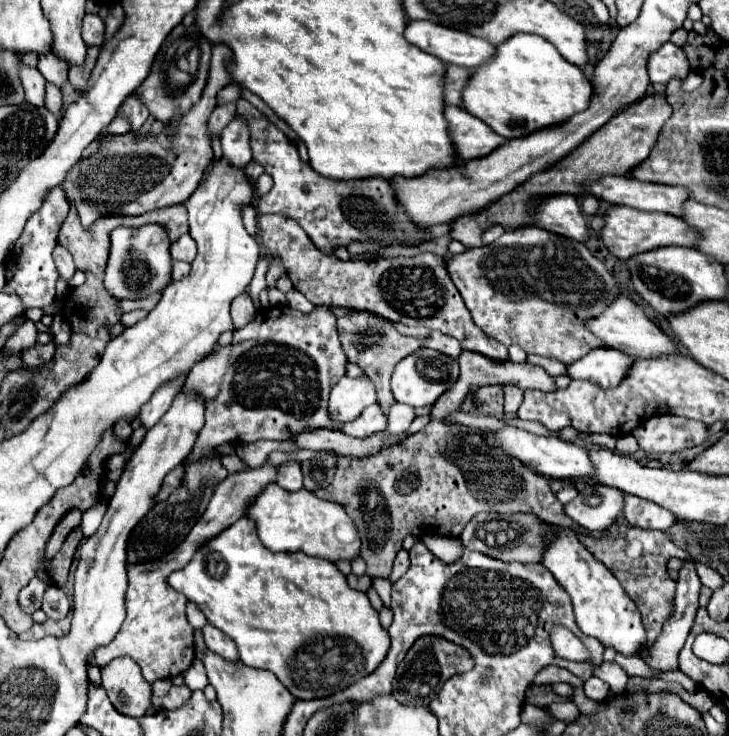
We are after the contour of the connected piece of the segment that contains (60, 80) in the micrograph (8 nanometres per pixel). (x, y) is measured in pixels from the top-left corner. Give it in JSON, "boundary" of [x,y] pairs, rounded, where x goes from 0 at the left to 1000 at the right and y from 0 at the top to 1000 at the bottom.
{"boundary":[[[73,67],[67,72],[59,72],[53,75],[53,86],[51,86],[51,94],[56,96],[56,102],[75,113],[78,118],[84,118],[89,110],[92,110],[92,94],[95,94],[95,86],[86,83],[84,77],[78,77],[73,72]]]}

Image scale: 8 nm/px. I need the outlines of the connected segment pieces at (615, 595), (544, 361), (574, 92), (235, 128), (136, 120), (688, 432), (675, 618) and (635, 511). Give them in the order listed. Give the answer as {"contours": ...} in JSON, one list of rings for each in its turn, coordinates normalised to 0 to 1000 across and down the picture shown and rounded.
{"contours":[[[[770,719],[761,727],[745,754],[745,768],[781,806],[791,849],[802,863],[816,865],[827,874],[827,879],[841,879],[857,893],[874,890],[877,882],[888,876],[888,863],[871,819],[863,814],[844,781],[794,738],[786,721]]],[[[726,482],[723,490],[728,496],[739,496],[745,499],[756,512],[767,512],[767,510],[778,510],[778,496],[772,496],[770,490],[764,488],[756,488],[756,485],[742,485],[742,482]]],[[[709,45],[701,56],[684,61],[671,88],[657,91],[635,121],[638,148],[693,189],[772,170],[789,154],[802,151],[811,132],[813,118],[802,99],[772,80],[753,56],[723,45]]],[[[322,159],[311,167],[311,173],[303,178],[303,197],[306,197],[306,213],[322,224],[336,227],[347,211],[342,200],[342,170],[333,159]]],[[[182,129],[171,137],[171,143],[166,143],[163,154],[169,154],[180,164],[180,175],[191,175],[204,159],[202,145],[196,145],[196,140],[188,140]]],[[[898,564],[882,572],[866,588],[882,613],[929,615],[962,605],[970,596],[970,580],[931,564]]],[[[940,762],[940,770],[931,776],[931,787],[929,787],[929,803],[926,803],[926,827],[920,833],[920,838],[912,844],[909,849],[909,857],[904,860],[904,865],[898,868],[898,876],[893,876],[890,882],[890,890],[885,893],[885,901],[896,909],[896,912],[926,912],[931,909],[931,885],[937,882],[940,876],[940,868],[951,852],[951,841],[953,841],[953,833],[956,833],[956,814],[959,814],[959,800],[962,800],[962,789],[953,779],[953,770],[948,762]]],[[[857,673],[855,681],[857,681],[855,702],[866,716],[915,721],[926,708],[923,697],[918,697],[915,692],[909,692],[888,678],[877,678],[871,673]]]]}

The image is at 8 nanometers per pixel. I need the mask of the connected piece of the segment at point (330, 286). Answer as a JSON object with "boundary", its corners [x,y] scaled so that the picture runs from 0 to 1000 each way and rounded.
{"boundary":[[[355,292],[355,330],[369,346],[383,344],[394,374],[399,371],[405,393],[413,395],[429,414],[503,420],[542,439],[580,442],[619,455],[630,463],[632,477],[657,480],[684,493],[698,488],[693,469],[674,463],[674,458],[652,447],[652,439],[646,436],[646,428],[613,371],[610,349],[578,344],[569,349],[517,355],[468,355],[462,346],[446,346],[432,338],[416,308],[394,292]]]}

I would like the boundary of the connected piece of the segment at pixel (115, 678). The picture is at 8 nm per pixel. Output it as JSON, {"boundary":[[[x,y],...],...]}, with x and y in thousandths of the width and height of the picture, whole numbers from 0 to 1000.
{"boundary":[[[177,893],[152,898],[139,909],[141,936],[155,961],[174,974],[196,974],[207,958],[207,931],[196,925],[191,904]]]}

